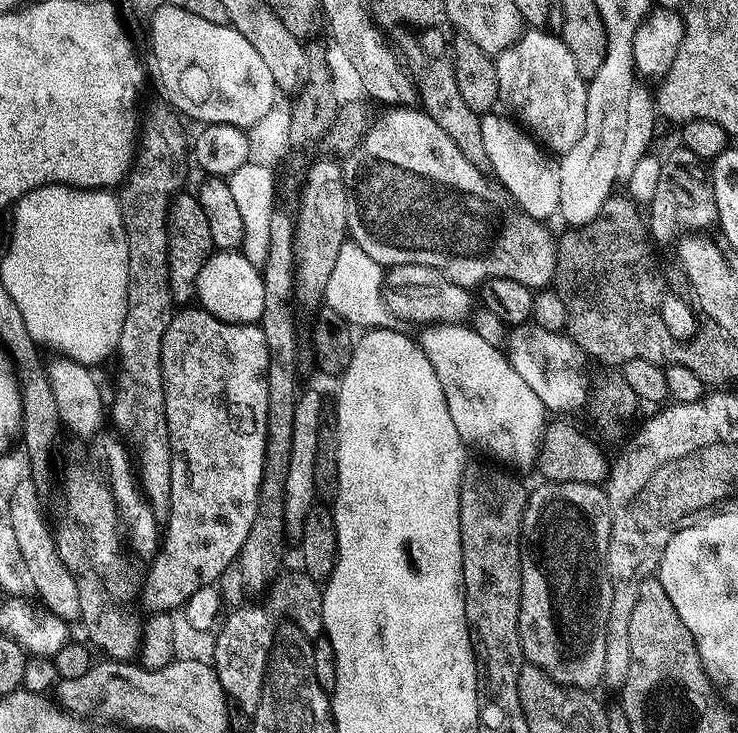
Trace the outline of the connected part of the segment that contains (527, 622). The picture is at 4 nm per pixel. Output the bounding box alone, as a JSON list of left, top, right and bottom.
[518,482,612,690]

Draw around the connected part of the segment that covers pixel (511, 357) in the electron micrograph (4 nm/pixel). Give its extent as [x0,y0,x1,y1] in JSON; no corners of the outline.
[506,322,590,414]

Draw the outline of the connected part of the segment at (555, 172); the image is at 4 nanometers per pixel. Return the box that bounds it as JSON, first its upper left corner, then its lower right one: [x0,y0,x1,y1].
[480,115,560,222]

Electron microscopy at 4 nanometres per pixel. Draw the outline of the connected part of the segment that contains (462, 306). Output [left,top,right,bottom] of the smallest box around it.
[382,264,473,325]

